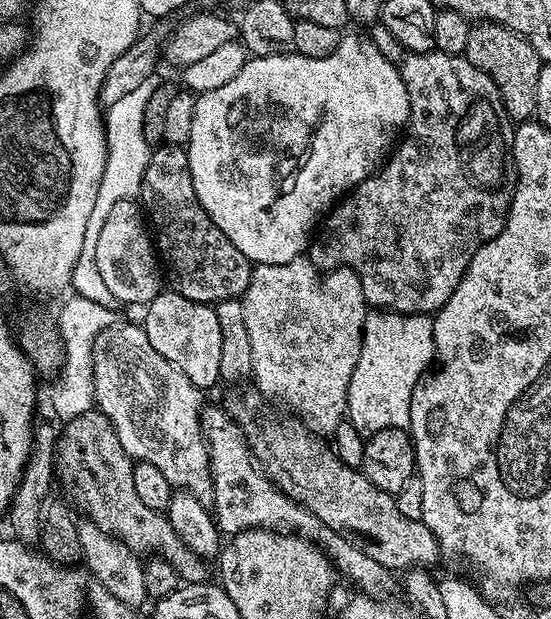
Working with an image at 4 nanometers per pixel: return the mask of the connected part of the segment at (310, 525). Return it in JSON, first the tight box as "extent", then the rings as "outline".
{"extent":[200,404,402,599],"outline":[[[207,404],[201,410],[200,425],[205,429],[205,437],[208,443],[208,462],[211,464],[212,514],[216,518],[221,532],[226,535],[235,535],[242,530],[262,528],[273,529],[286,535],[292,534],[303,537],[305,540],[315,543],[316,547],[326,554],[328,560],[331,561],[341,576],[346,575],[350,580],[356,582],[359,592],[365,593],[368,596],[380,596],[384,599],[397,598],[395,596],[398,593],[401,594],[402,583],[395,570],[382,567],[376,559],[371,559],[370,555],[366,555],[352,541],[347,540],[340,533],[336,533],[332,528],[326,527],[312,512],[290,499],[280,489],[274,487],[272,481],[265,476],[256,464],[251,449],[249,449],[245,441],[244,433],[238,427],[236,421],[229,416],[223,406],[216,405],[208,406]]]}

